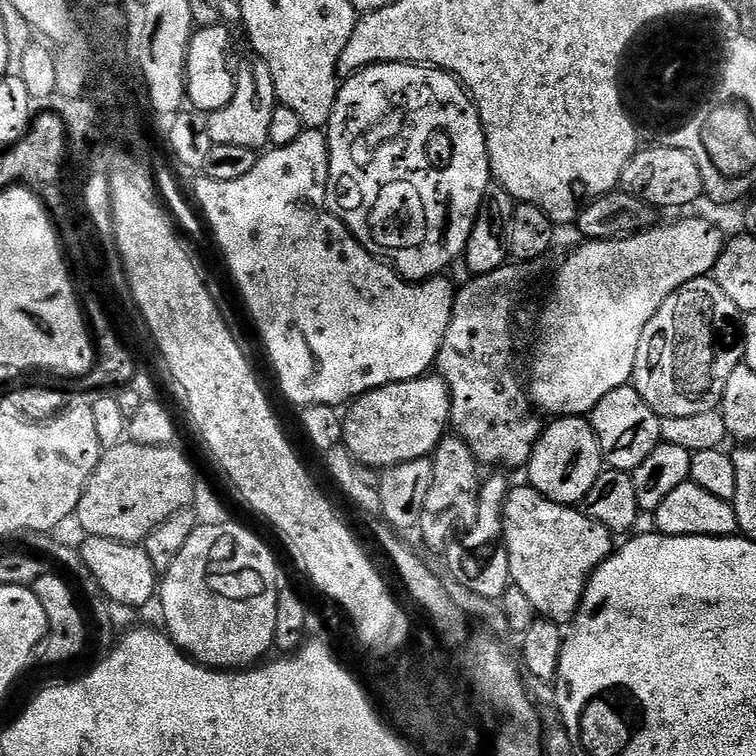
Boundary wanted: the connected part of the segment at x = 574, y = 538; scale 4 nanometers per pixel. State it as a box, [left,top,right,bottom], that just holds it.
[504,486,614,622]

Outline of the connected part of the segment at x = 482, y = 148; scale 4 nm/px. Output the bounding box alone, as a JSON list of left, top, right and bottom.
[326,62,493,282]

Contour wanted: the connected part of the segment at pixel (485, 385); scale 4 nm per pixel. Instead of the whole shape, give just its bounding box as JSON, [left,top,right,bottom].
[435,262,542,469]

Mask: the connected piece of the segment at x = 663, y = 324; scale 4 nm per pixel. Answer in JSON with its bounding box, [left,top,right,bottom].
[631,276,744,418]

